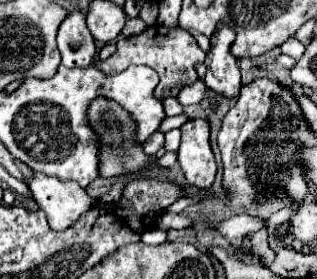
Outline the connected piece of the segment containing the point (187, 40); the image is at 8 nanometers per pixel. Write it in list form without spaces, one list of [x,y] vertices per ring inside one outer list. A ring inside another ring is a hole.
[[[152,26],[152,28],[146,28],[144,32],[140,32],[138,36],[120,38],[116,42],[116,52],[106,60],[96,60],[94,66],[104,74],[116,74],[130,64],[146,64],[146,66],[154,68],[160,76],[160,82],[154,88],[154,96],[156,96],[156,100],[164,100],[164,98],[174,94],[174,88],[178,90],[178,86],[184,86],[184,84],[198,80],[196,62],[198,64],[204,62],[204,56],[206,56],[206,52],[198,46],[196,38],[190,32],[186,32],[182,28],[162,26],[162,30],[160,30],[160,28]]]

